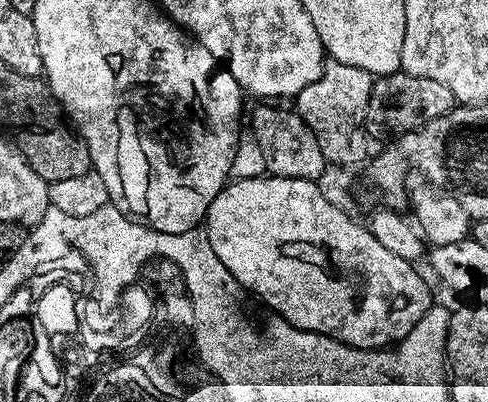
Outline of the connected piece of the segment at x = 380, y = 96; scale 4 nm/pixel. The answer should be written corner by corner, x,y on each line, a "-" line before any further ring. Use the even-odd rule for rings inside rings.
402,70
380,76
371,84
371,104
367,118
372,125
384,128
390,134
415,132
429,122
449,114
457,107
453,90
445,82
433,82
433,78
417,78

